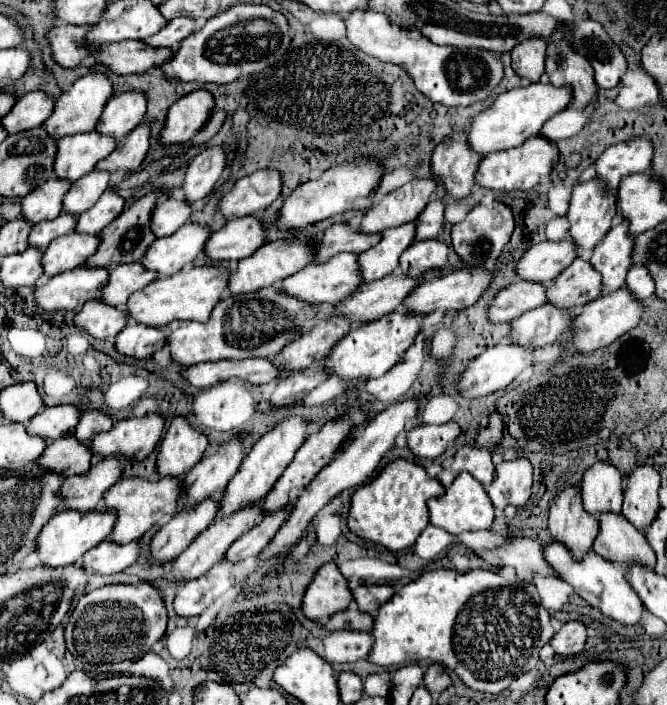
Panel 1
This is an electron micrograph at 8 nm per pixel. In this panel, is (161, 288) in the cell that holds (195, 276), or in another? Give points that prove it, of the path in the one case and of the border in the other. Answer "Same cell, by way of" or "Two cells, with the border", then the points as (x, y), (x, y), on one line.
Same cell, by way of (177, 281)

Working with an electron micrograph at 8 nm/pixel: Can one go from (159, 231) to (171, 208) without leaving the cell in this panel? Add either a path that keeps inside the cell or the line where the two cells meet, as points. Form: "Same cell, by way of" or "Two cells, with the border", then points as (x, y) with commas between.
Same cell, by way of (168, 221)

